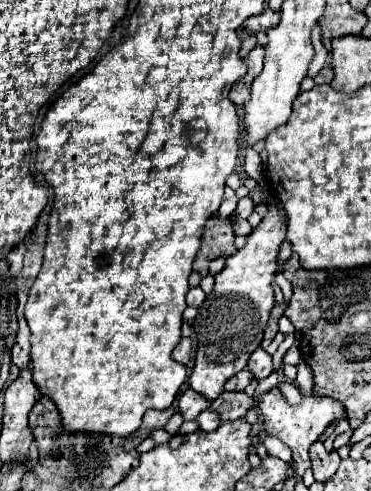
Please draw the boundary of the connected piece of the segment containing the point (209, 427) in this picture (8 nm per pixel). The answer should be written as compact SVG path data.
M205 409L199 417L197 417L197 423L199 423L199 429L201 431L215 431L219 425L221 425L221 421L219 421L219 415L215 413L215 411L211 411L211 409Z

